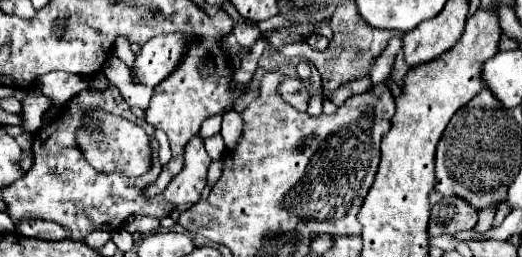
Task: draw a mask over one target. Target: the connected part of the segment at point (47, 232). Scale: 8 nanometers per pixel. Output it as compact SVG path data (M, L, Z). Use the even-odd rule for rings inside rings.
M18 223L18 233L42 241L58 241L68 239L68 231L64 227L58 227L58 223Z

